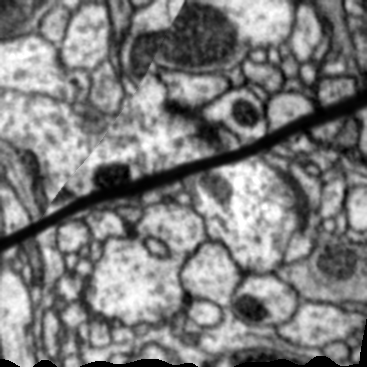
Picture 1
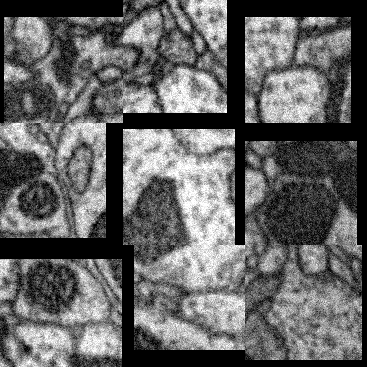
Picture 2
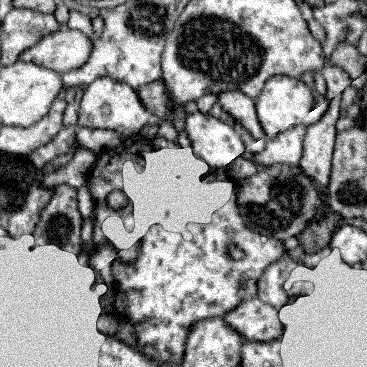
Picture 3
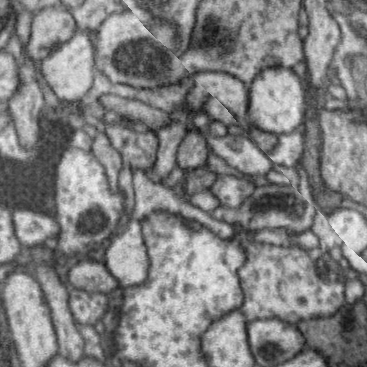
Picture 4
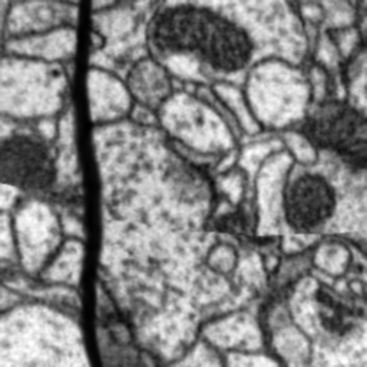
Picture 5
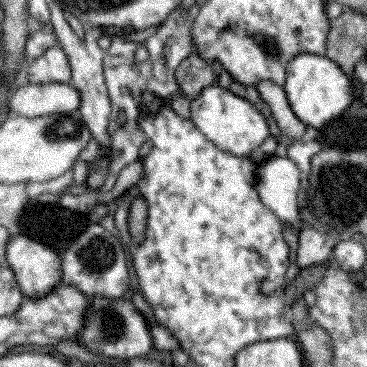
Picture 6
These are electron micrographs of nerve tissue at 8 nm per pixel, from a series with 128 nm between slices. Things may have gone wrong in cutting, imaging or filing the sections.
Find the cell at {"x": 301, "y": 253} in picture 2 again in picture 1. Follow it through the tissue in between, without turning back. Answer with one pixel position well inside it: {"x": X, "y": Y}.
{"x": 365, "y": 206}

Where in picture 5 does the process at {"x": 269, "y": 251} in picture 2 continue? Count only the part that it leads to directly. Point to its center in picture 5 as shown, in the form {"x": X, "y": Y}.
{"x": 273, "y": 228}

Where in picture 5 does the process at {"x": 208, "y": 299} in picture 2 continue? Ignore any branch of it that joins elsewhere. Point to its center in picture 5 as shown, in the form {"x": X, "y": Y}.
{"x": 243, "y": 331}

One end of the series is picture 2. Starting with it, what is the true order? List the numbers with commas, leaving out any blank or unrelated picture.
2, 6, 5, 3, 4, 1

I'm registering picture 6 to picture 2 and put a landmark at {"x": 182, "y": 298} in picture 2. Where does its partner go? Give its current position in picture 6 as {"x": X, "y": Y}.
{"x": 220, "y": 352}

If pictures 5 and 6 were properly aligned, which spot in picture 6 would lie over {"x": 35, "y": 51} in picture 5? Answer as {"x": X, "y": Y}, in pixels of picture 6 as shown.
{"x": 59, "y": 103}

